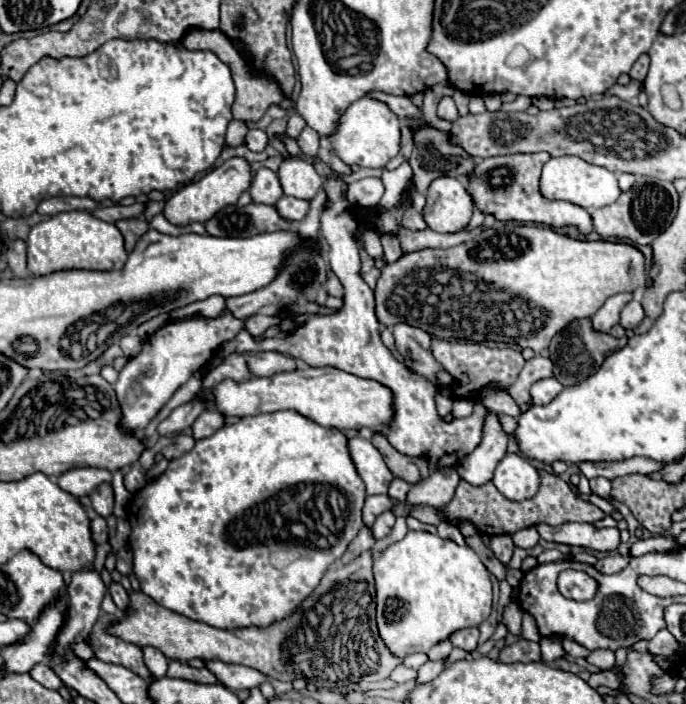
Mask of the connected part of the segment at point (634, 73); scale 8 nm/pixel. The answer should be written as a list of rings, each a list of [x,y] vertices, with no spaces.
[[[641,55],[641,57],[635,61],[635,65],[631,67],[629,77],[631,77],[631,79],[637,79],[637,81],[643,81],[645,75],[647,75],[647,67],[649,67],[649,55]]]

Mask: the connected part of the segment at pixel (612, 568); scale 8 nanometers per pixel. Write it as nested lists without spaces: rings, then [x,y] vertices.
[[[611,553],[603,559],[599,559],[595,563],[595,569],[597,571],[603,571],[603,573],[619,573],[621,569],[625,569],[629,563],[629,557],[627,555],[619,555],[619,553]]]

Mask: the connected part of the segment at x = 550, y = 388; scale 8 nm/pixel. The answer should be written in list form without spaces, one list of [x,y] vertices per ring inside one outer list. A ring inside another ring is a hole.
[[[555,377],[537,381],[537,383],[531,387],[533,405],[547,405],[547,403],[551,403],[561,391],[563,391],[563,385],[561,385]]]

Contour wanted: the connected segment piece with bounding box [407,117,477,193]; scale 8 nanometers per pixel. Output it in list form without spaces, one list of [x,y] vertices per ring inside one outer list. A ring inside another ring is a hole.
[[[421,117],[421,119],[407,119],[407,125],[409,129],[413,131],[413,155],[409,159],[411,167],[413,167],[413,189],[419,191],[419,193],[425,193],[427,187],[431,185],[433,179],[441,177],[441,175],[451,175],[451,177],[469,177],[473,171],[475,171],[475,159],[459,145],[453,145],[451,143],[451,133],[445,133],[445,131],[439,131],[435,127],[429,127],[427,121]]]

